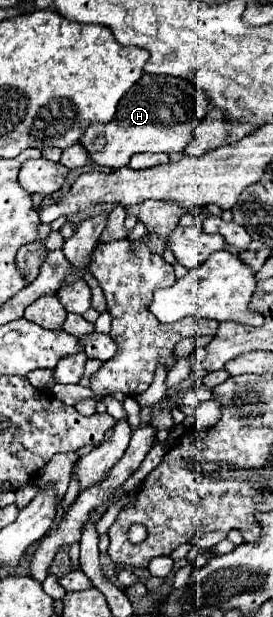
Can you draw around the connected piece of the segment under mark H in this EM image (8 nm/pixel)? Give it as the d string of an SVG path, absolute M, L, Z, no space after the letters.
M142 75L140 81L136 81L134 87L120 99L116 117L106 125L92 123L80 139L80 145L86 149L86 153L96 165L116 171L126 167L130 157L136 153L184 151L190 139L190 131L198 127L198 123L206 117L208 111L210 105L206 103L206 97L202 97L202 91L190 87L190 83L186 83L184 79Z

